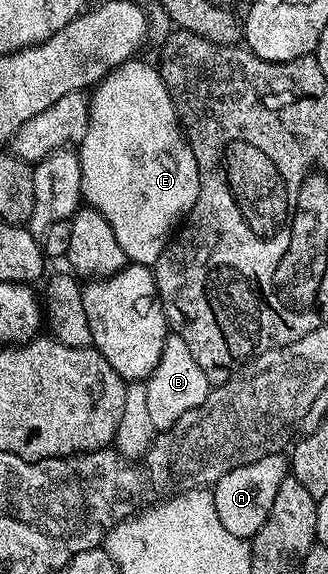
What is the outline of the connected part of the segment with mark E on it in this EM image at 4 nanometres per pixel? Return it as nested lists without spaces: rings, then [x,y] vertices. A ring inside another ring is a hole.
[[[130,60],[113,69],[106,78],[101,79],[96,86],[92,87],[89,100],[89,123],[87,124],[87,136],[83,136],[79,147],[79,157],[81,159],[81,197],[92,209],[98,210],[111,224],[111,232],[115,232],[115,240],[119,240],[119,248],[123,248],[126,259],[130,263],[138,266],[153,267],[159,260],[159,256],[165,251],[174,237],[175,231],[188,218],[193,211],[195,200],[199,196],[199,168],[195,156],[191,152],[188,142],[181,128],[181,123],[177,120],[177,113],[173,107],[171,96],[163,84],[160,73],[153,70],[145,62]]]

